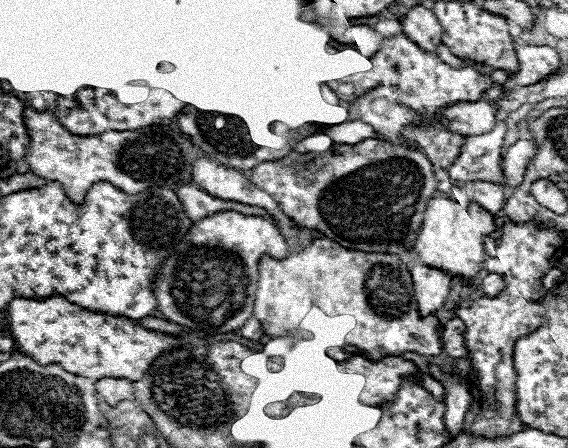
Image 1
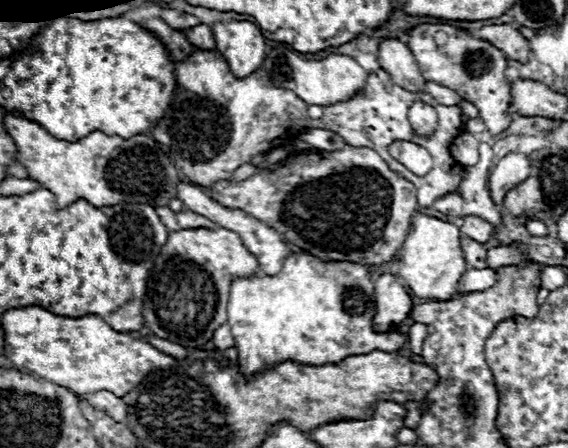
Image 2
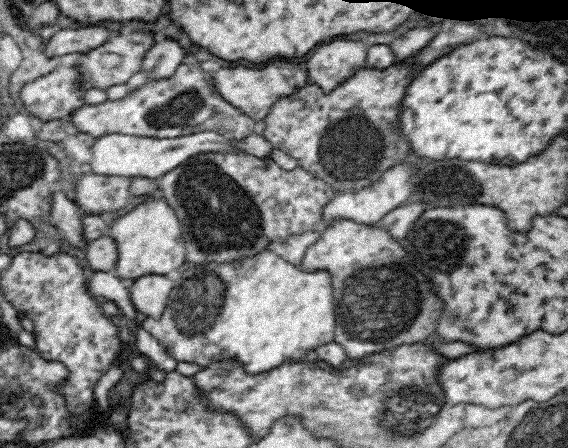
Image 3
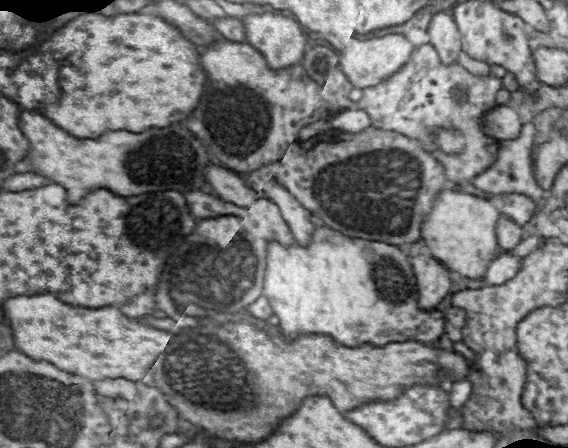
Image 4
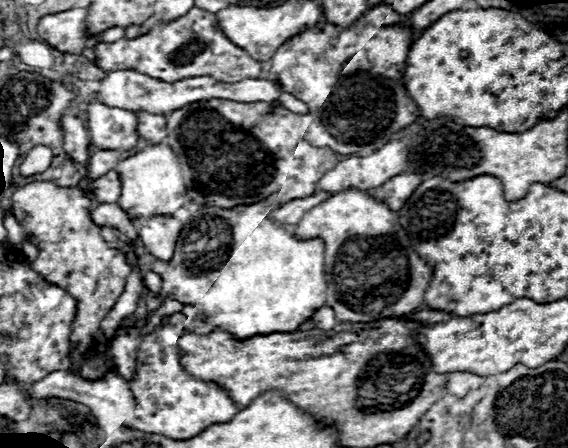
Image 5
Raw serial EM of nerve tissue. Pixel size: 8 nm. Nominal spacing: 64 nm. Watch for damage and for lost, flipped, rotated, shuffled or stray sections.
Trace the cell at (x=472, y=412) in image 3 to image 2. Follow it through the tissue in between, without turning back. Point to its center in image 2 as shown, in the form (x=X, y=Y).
(x=107, y=402)

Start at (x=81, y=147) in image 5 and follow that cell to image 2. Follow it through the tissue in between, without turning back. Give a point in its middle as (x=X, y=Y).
(x=514, y=168)

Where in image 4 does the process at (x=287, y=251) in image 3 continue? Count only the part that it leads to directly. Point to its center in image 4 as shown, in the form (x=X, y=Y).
(x=203, y=206)

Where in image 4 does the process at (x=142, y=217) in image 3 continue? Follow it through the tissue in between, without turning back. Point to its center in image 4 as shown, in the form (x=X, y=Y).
(x=461, y=232)

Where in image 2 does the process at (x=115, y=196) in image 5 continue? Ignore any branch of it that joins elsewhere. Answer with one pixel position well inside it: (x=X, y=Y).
(x=475, y=254)

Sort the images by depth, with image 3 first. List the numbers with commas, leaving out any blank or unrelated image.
3, 5, 1, 4, 2

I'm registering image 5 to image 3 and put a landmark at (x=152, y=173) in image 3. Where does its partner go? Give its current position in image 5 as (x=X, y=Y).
(x=157, y=112)

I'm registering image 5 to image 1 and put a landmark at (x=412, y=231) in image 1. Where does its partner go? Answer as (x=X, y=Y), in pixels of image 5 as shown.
(x=187, y=187)

